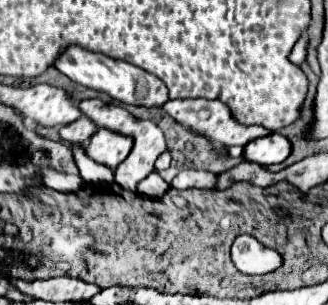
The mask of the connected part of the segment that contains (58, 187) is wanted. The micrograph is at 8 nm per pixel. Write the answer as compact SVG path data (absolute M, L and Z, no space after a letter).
M42 167L42 187L54 189L54 191L62 191L62 193L70 193L70 191L78 191L82 187L82 179L80 175L66 175L60 171L52 171L50 167Z

